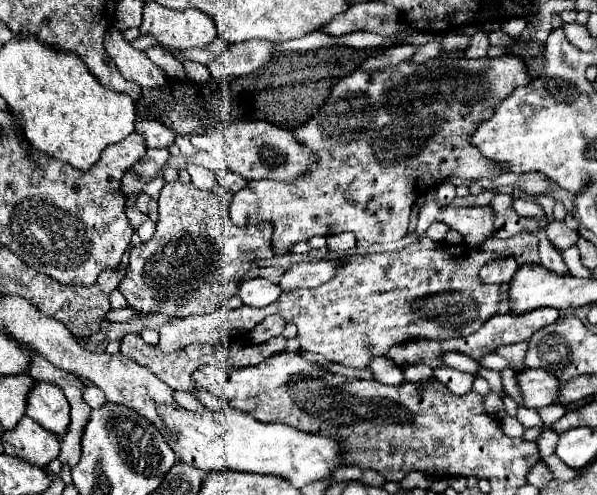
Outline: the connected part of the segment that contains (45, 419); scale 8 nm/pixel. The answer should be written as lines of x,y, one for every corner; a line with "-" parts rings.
40,381
28,395
26,415
40,423
44,429
62,437
68,431
70,405
60,387

